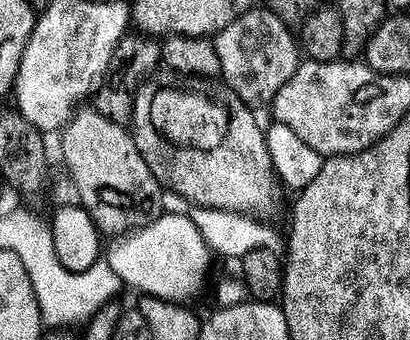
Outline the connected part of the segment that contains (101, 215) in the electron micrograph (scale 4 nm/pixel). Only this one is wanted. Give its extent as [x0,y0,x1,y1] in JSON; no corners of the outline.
[59,108,164,236]

